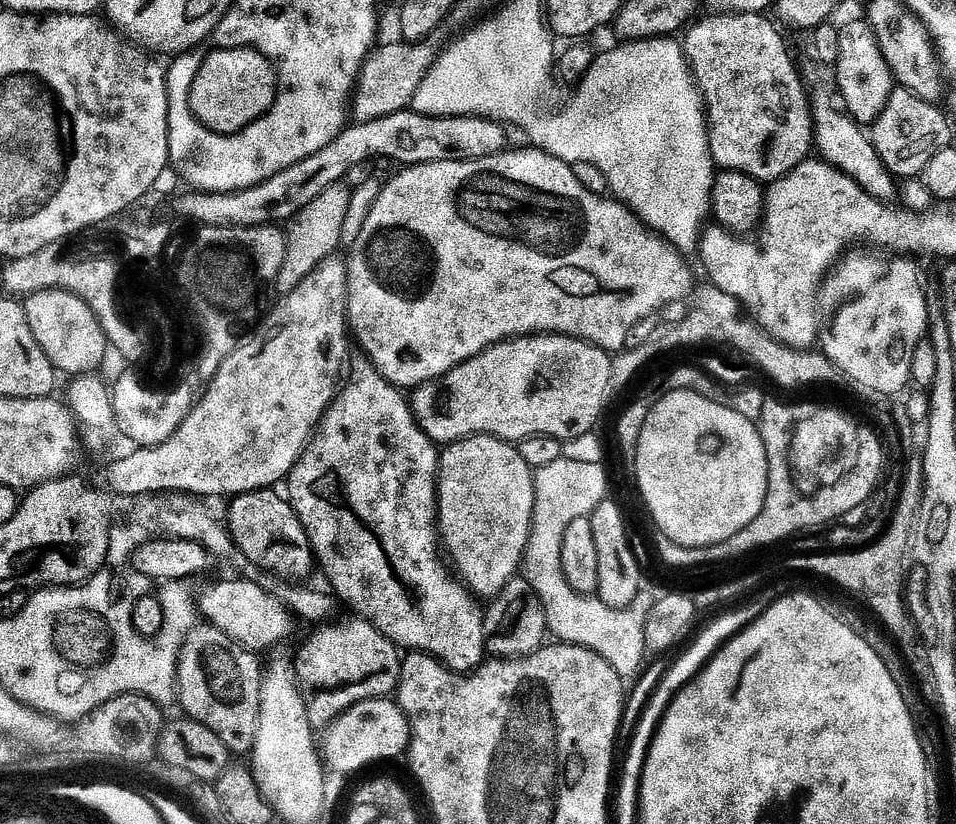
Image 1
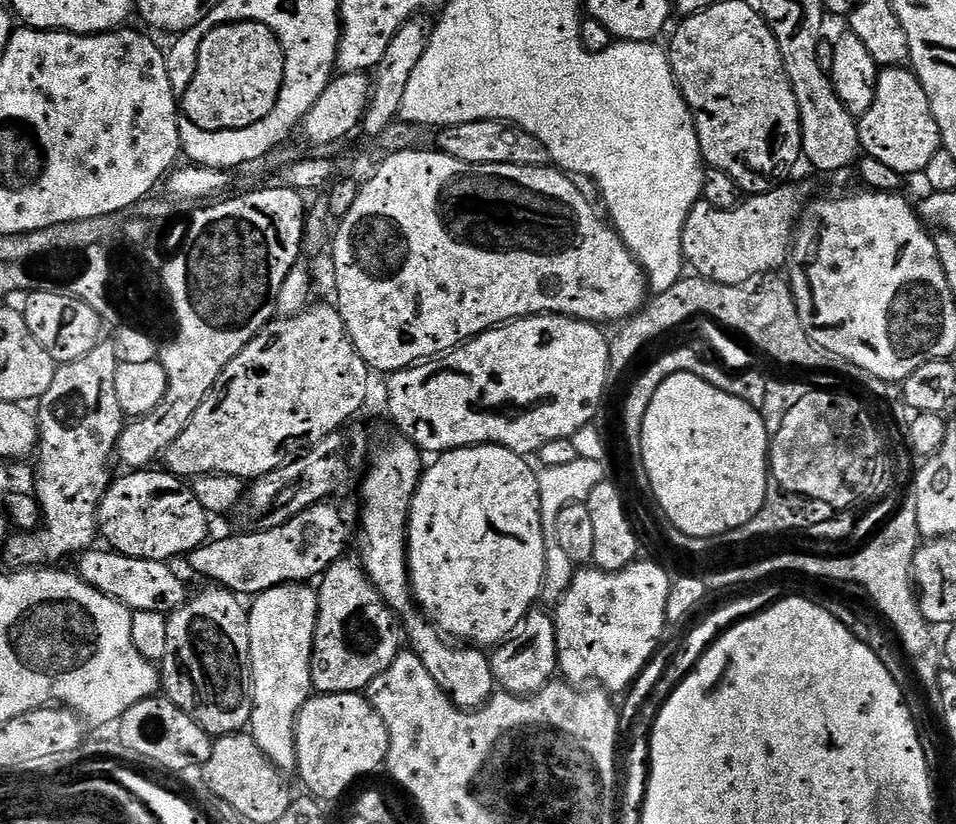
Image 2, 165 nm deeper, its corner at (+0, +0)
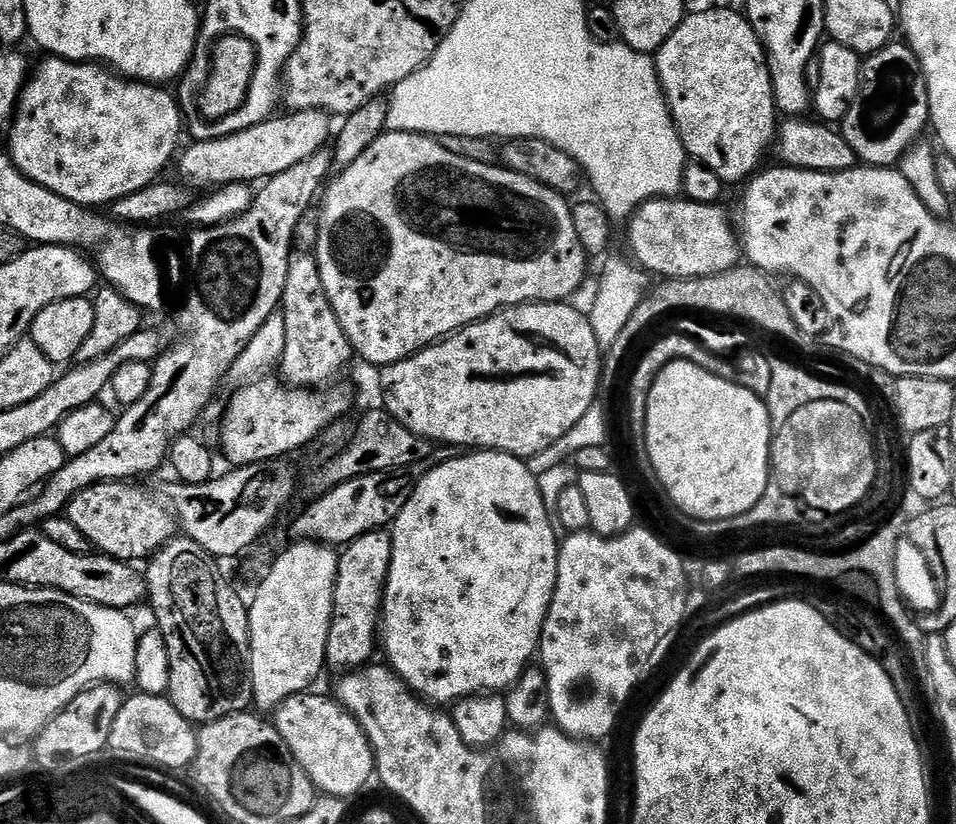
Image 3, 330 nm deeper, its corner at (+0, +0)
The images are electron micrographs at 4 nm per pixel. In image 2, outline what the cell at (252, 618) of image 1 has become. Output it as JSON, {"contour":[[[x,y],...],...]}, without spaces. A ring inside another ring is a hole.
{"contour":[[[89,550],[83,553],[78,560],[80,579],[85,580],[90,586],[94,586],[94,590],[122,602],[133,612],[154,610],[155,612],[171,614],[185,603],[184,584],[168,569],[169,565],[165,561],[126,557],[113,550],[96,551]]]}

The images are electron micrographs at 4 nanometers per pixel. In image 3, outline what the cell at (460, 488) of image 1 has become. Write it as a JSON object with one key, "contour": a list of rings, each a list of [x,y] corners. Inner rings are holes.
{"contour":[[[472,450],[467,454],[461,454],[458,458],[442,462],[438,466],[434,466],[434,470],[430,470],[430,474],[426,474],[420,479],[418,486],[414,490],[414,494],[410,494],[410,502],[406,502],[406,506],[402,506],[398,518],[392,521],[390,531],[392,534],[392,561],[390,562],[390,570],[388,571],[388,580],[384,583],[384,606],[382,609],[382,652],[384,648],[385,654],[388,655],[388,660],[386,659],[387,667],[400,675],[401,682],[407,686],[411,692],[416,693],[421,700],[433,706],[452,706],[459,701],[468,699],[469,696],[500,694],[511,688],[512,685],[518,682],[518,678],[522,673],[533,663],[534,657],[537,655],[540,646],[540,635],[542,634],[544,623],[546,622],[546,614],[550,610],[550,602],[554,598],[556,579],[558,578],[558,558],[560,557],[558,536],[556,540],[558,528],[554,523],[553,513],[546,506],[546,502],[542,498],[542,490],[536,481],[536,476],[530,474],[527,463],[525,463],[521,457],[491,450]]]}

